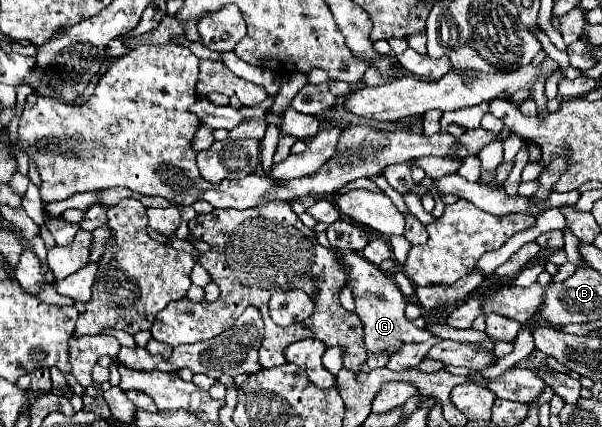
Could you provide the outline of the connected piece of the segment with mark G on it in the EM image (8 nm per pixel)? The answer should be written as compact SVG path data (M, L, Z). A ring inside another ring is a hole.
M336 250L336 252L340 252L340 258L344 258L344 264L348 266L348 274L352 274L352 282L348 282L348 286L356 294L356 314L360 316L364 326L364 342L368 352L394 354L404 342L424 342L434 336L426 328L418 330L414 324L406 320L404 316L406 298L402 296L402 292L398 290L396 282L390 276L382 274L376 264L368 262L364 256L356 252L350 252L350 250ZM378 294L382 298L378 298Z

